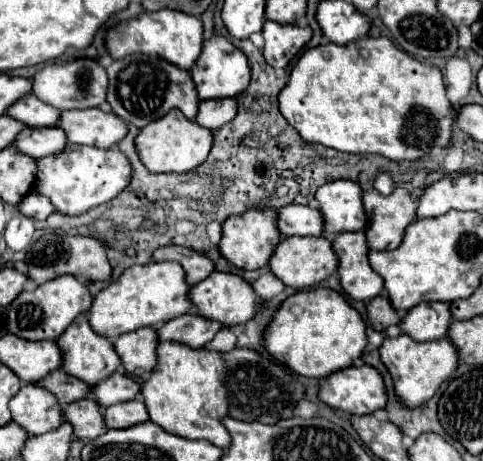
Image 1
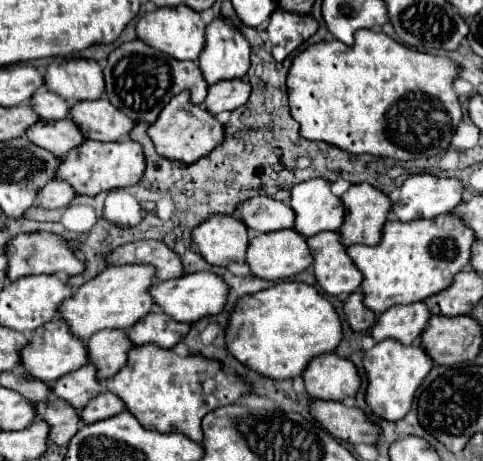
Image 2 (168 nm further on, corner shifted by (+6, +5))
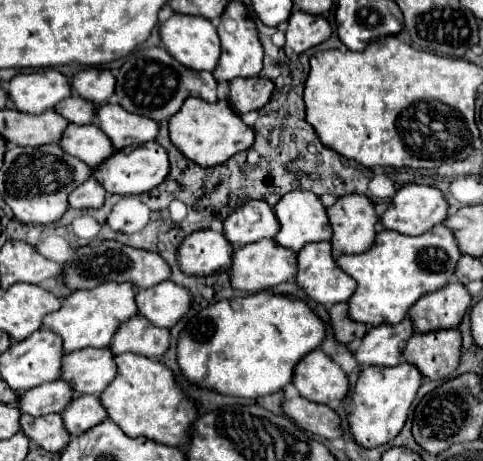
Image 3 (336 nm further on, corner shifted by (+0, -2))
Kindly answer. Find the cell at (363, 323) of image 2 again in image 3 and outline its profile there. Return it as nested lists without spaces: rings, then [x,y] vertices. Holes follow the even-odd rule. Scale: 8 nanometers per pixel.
[[[339,302],[335,306],[331,306],[329,310],[329,316],[331,316],[331,328],[333,328],[333,338],[339,342],[339,344],[349,344],[349,342],[355,342],[355,340],[361,340],[363,334],[367,332],[367,328],[355,320],[351,320],[347,316],[347,304],[345,302]]]

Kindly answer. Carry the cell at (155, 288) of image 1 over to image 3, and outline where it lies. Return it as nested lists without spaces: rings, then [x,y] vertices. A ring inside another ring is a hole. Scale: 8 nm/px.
[[[99,284],[91,290],[71,292],[57,312],[51,312],[43,318],[43,328],[55,332],[63,340],[63,352],[83,350],[83,348],[107,348],[115,328],[123,320],[129,320],[137,314],[135,308],[135,288],[131,284]]]

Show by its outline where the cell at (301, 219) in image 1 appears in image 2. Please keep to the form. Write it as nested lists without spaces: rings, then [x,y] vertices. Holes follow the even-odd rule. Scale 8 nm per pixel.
[[[253,197],[241,203],[241,221],[257,233],[271,233],[295,227],[295,211],[283,201],[271,197]]]

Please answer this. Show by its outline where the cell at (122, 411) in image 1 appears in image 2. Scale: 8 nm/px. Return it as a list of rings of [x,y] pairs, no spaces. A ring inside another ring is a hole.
[[[105,391],[105,393],[97,395],[97,399],[89,401],[89,405],[81,411],[81,419],[85,423],[95,423],[99,419],[109,419],[109,417],[123,413],[123,411],[125,411],[123,401],[115,393]]]

